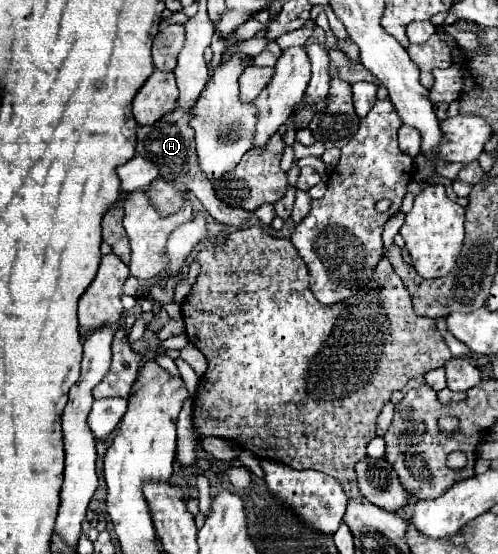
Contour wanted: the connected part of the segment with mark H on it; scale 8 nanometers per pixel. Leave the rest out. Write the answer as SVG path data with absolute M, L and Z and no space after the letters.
M176 108L174 112L166 114L160 122L156 122L150 130L148 126L140 126L138 128L138 154L150 162L154 162L160 170L160 176L166 176L166 178L172 178L180 184L184 184L198 200L200 204L204 206L204 210L220 224L226 224L226 226L234 226L234 228L240 228L244 226L248 220L250 220L250 212L244 212L244 210L238 210L238 208L228 208L224 206L216 194L214 194L214 188L210 184L210 180L202 174L200 166L198 166L198 158L196 158L196 144L194 144L194 130L188 126L188 120L192 116L188 112L182 112L180 108Z

